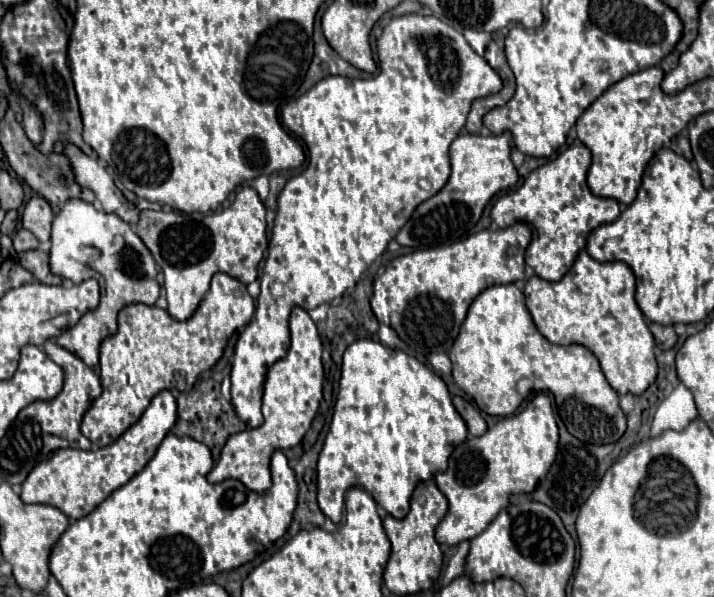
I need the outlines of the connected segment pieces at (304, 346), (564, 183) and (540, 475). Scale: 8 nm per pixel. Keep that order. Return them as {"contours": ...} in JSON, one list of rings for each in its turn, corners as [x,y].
{"contours":[[[[302,307],[292,309],[290,337],[292,343],[288,355],[276,361],[266,375],[264,399],[262,399],[264,423],[256,429],[246,429],[242,433],[236,433],[226,441],[220,453],[220,461],[208,473],[210,483],[220,483],[224,479],[238,479],[252,491],[258,493],[266,491],[272,485],[272,475],[270,475],[272,453],[278,449],[296,447],[310,429],[310,423],[316,417],[322,401],[324,365],[322,365],[322,341],[316,323]]],[[[572,145],[556,159],[532,171],[518,189],[502,195],[492,209],[492,221],[498,227],[508,227],[520,221],[530,225],[532,243],[526,249],[526,265],[530,265],[544,281],[560,281],[572,269],[578,257],[576,253],[586,247],[592,229],[620,217],[618,201],[596,197],[588,189],[586,175],[590,165],[590,151],[584,145]]],[[[546,393],[534,395],[520,413],[498,421],[484,435],[468,435],[468,439],[452,451],[448,469],[436,475],[436,485],[450,503],[446,517],[436,527],[436,541],[458,545],[480,535],[500,509],[508,505],[508,495],[532,493],[536,489],[556,461],[556,453],[558,425]]]]}

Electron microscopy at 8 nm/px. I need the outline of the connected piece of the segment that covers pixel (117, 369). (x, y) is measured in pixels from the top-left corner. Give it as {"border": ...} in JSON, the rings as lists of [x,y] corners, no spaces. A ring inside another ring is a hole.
{"border":[[[226,273],[212,277],[210,289],[204,295],[196,313],[186,321],[176,321],[160,307],[128,305],[118,315],[118,333],[108,337],[100,347],[100,381],[102,395],[86,411],[82,433],[96,447],[114,443],[128,427],[132,427],[152,397],[160,391],[188,391],[202,371],[212,369],[222,357],[228,339],[244,329],[254,315],[254,299],[246,287]]]}

